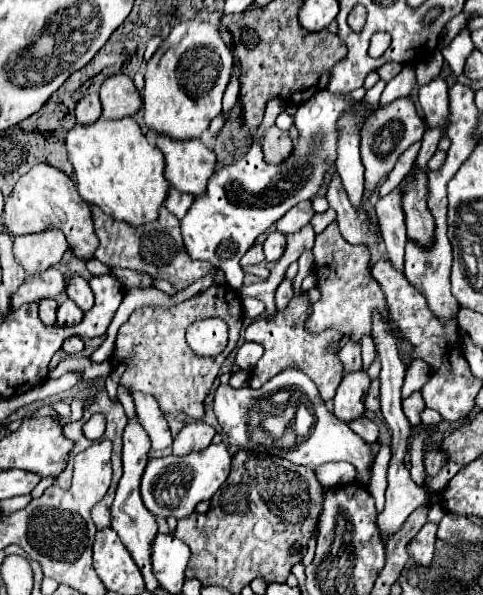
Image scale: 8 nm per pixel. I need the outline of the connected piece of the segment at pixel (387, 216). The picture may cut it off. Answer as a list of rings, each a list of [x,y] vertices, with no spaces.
[[[394,188],[386,198],[378,200],[376,216],[392,266],[396,270],[404,270],[404,246],[408,238],[406,238],[404,212],[400,206],[400,188]]]

